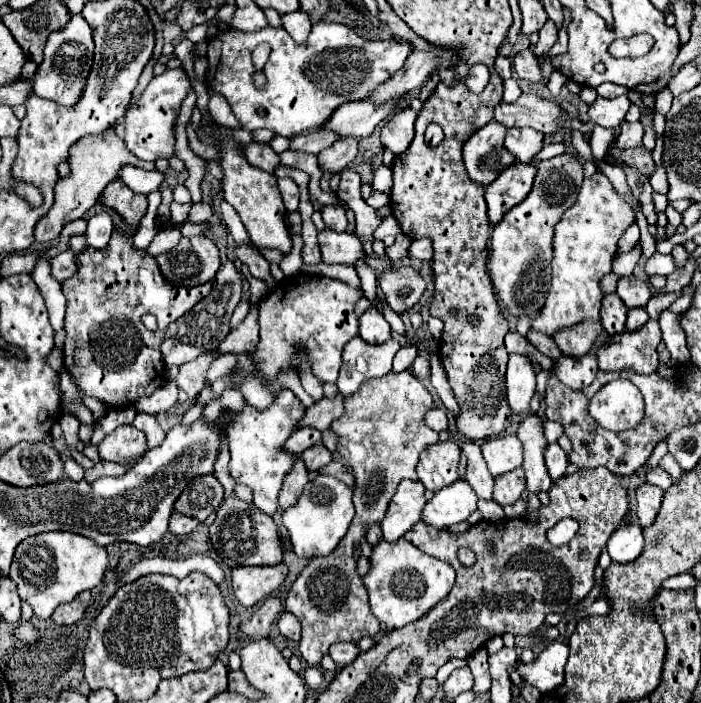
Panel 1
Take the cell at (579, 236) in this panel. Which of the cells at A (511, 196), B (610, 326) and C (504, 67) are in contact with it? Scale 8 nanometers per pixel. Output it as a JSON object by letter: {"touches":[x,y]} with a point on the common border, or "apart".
{"A":"apart","B":{"touches":[600,308]},"C":"apart"}

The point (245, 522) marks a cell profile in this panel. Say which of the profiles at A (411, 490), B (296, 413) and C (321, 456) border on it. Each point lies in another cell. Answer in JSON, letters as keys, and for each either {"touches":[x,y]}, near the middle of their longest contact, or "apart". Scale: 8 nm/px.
{"A":"apart","B":{"touches":[262,511]},"C":"apart"}

